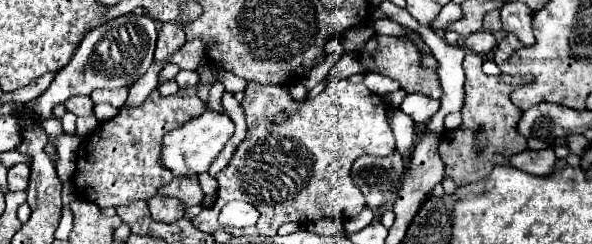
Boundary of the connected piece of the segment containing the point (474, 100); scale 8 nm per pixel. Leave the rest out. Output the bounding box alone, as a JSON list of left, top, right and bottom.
[439,53,531,187]

